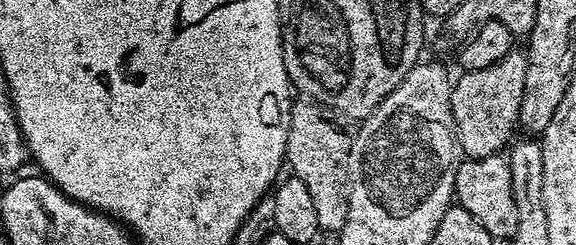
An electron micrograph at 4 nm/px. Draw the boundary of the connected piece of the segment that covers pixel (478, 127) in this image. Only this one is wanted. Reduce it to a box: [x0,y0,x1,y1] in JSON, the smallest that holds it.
[452,48,527,159]

